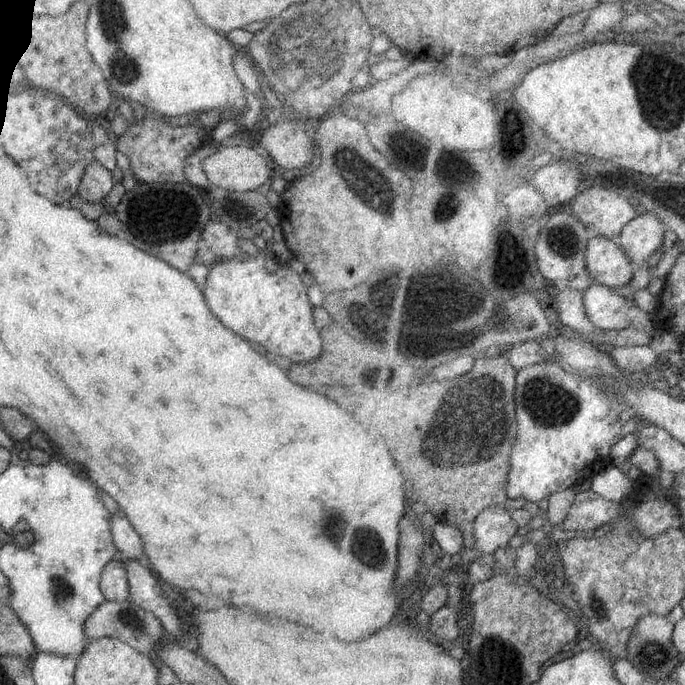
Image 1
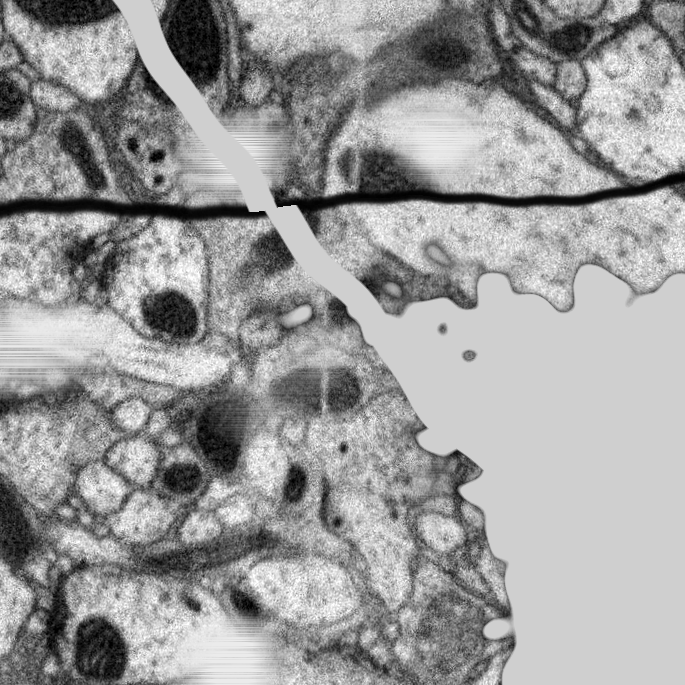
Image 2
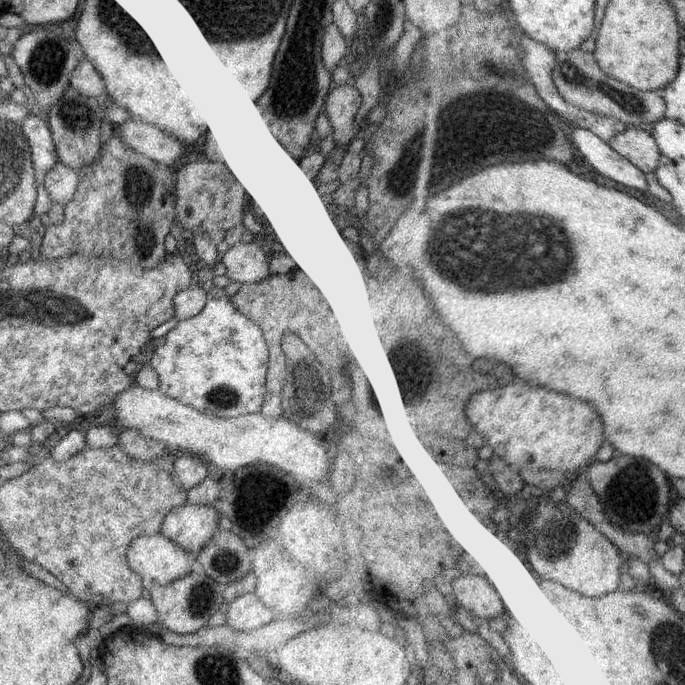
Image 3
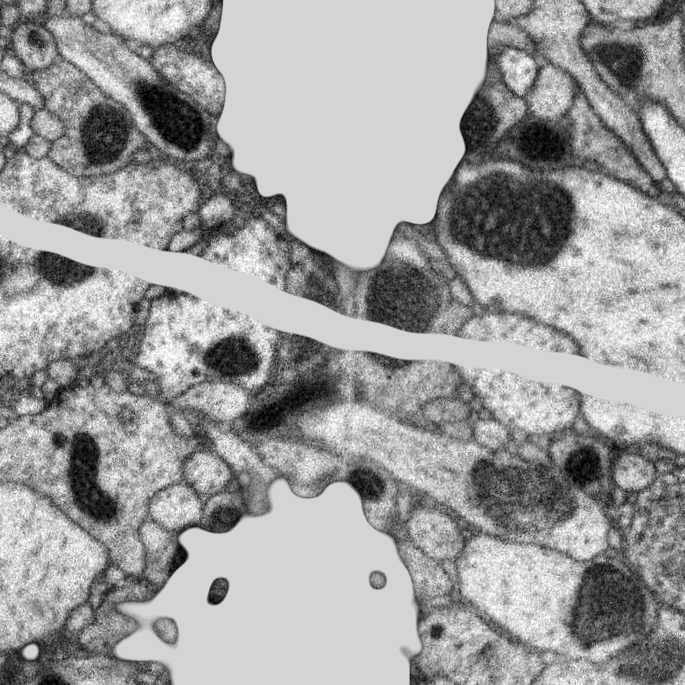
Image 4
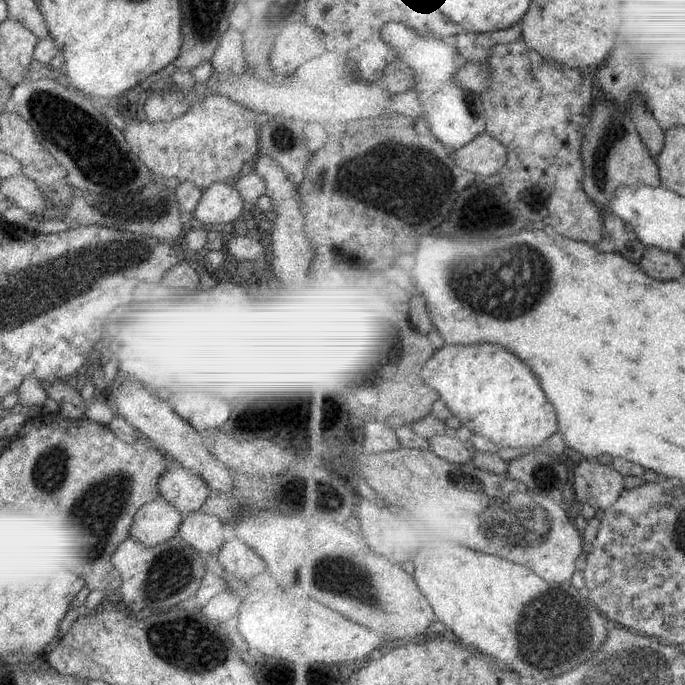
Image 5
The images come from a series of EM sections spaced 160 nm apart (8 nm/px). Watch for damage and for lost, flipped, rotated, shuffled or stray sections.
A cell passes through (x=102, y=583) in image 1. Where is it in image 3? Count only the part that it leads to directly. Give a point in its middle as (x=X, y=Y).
(x=639, y=148)

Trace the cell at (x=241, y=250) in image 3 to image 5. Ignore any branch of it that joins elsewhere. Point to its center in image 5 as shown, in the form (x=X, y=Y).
(x=220, y=203)

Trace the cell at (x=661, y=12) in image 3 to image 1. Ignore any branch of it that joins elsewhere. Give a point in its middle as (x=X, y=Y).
(x=110, y=680)

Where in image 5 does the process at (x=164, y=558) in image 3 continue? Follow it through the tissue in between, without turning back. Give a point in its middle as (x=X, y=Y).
(x=156, y=521)

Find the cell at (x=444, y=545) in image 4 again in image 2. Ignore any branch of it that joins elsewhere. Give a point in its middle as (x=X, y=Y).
(x=443, y=534)

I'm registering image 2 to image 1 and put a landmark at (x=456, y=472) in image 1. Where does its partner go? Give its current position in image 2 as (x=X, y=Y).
(x=235, y=235)

